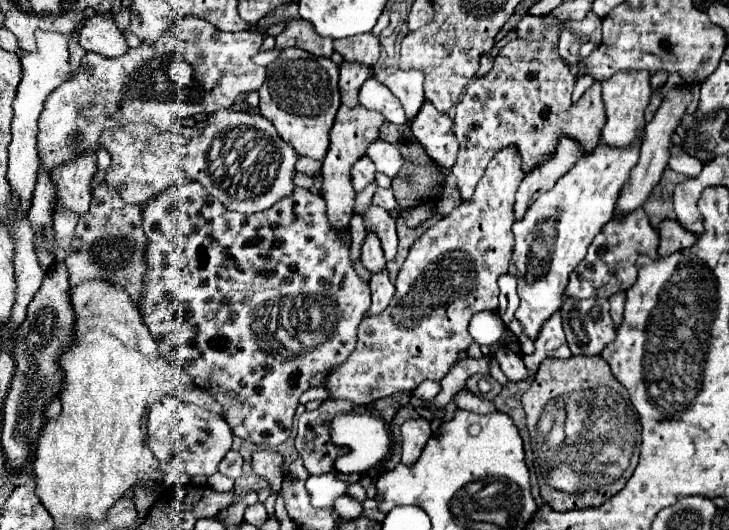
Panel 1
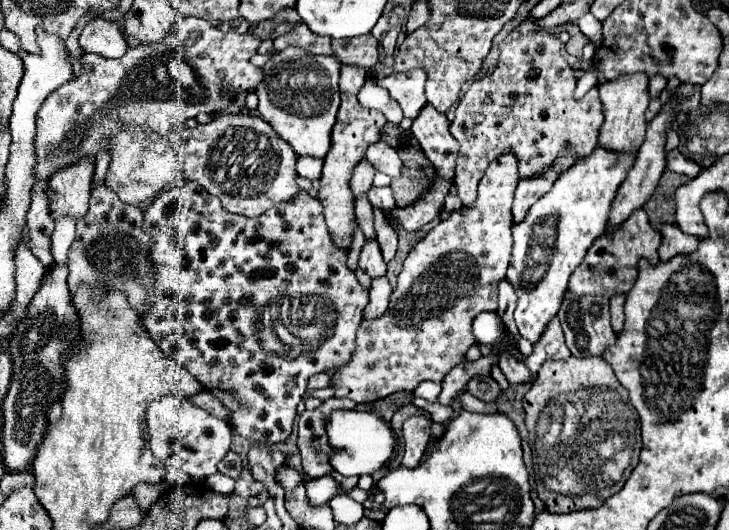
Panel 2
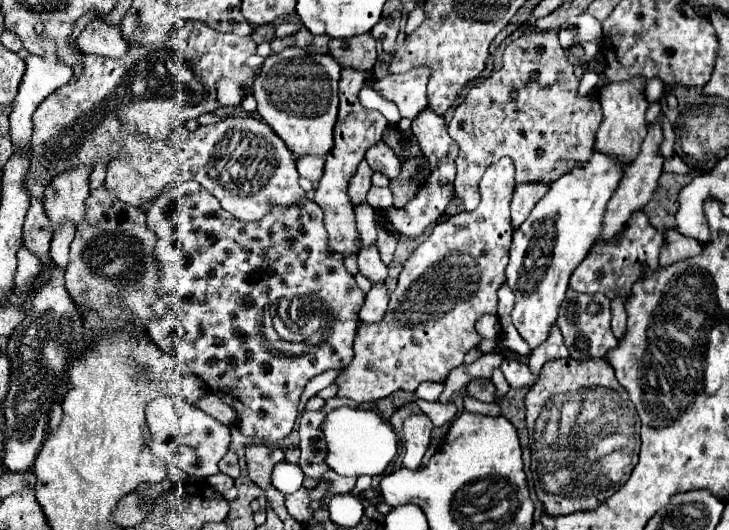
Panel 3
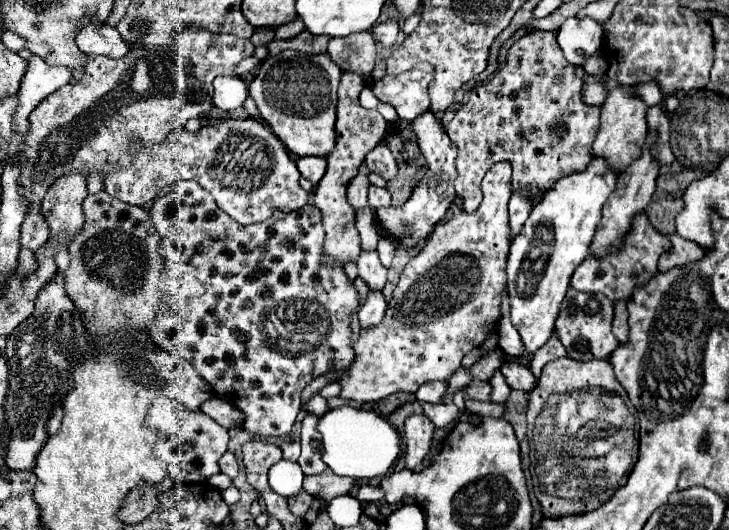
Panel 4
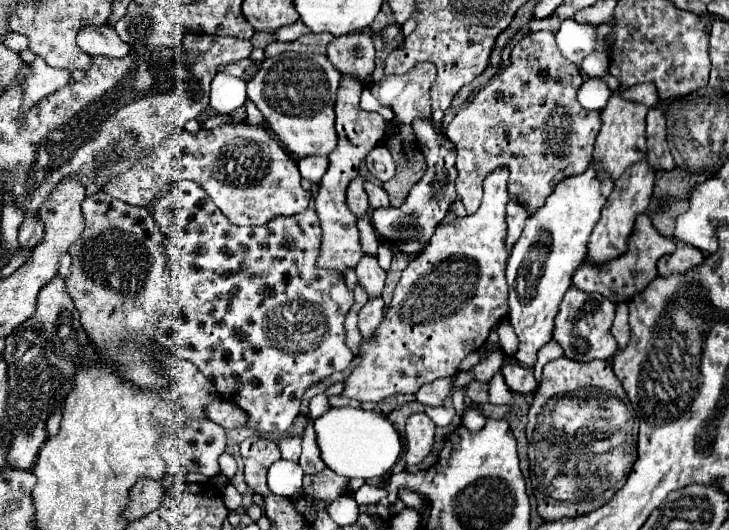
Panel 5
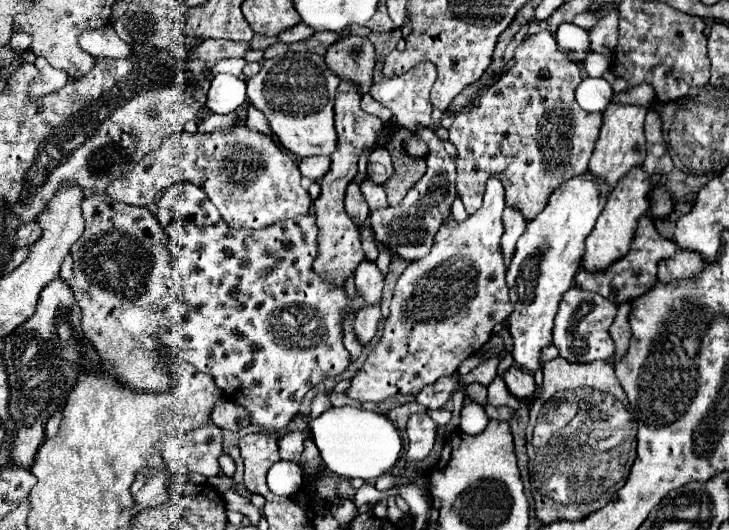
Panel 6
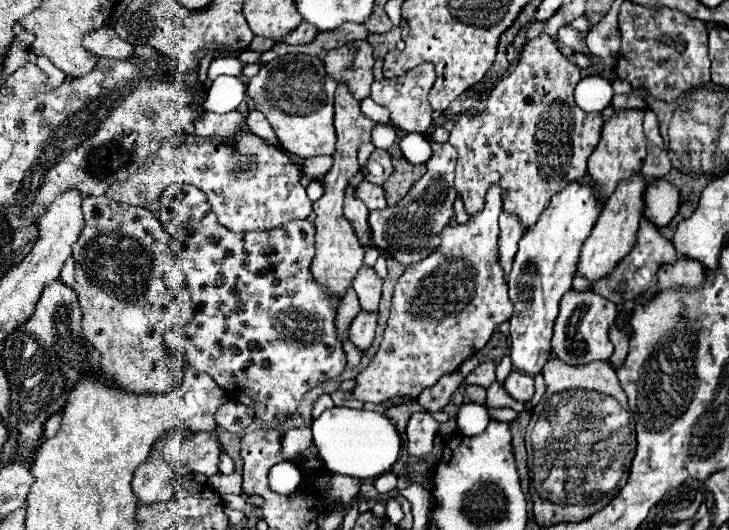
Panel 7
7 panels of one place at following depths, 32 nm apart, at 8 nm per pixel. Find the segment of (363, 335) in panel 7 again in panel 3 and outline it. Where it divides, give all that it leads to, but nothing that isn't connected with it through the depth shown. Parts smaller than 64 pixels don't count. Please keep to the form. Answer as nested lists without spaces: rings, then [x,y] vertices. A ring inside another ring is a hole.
[[[376,284],[366,294],[366,304],[360,310],[360,322],[380,322],[388,306],[388,294],[384,284]]]

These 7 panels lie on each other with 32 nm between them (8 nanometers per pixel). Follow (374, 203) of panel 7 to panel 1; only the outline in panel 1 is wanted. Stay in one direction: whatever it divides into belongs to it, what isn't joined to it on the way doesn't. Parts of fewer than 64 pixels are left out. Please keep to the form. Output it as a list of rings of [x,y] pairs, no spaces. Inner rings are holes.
[[[376,188],[374,196],[372,196],[372,204],[384,208],[386,212],[394,214],[398,210],[398,204],[394,200],[394,194],[392,194],[392,188]]]

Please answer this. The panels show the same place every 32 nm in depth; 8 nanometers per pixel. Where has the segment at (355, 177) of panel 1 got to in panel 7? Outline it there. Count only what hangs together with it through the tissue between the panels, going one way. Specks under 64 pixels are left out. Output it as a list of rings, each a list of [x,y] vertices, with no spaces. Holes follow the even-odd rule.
[[[348,186],[346,188],[346,200],[344,200],[344,216],[348,218],[348,222],[352,224],[358,240],[360,240],[360,246],[362,248],[368,248],[372,246],[372,240],[370,240],[370,228],[368,228],[368,208],[362,200],[358,200],[354,196],[354,188]]]

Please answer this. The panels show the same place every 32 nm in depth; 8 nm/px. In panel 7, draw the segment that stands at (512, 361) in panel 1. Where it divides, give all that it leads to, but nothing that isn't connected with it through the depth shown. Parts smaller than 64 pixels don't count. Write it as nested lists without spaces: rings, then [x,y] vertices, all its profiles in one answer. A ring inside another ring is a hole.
[[[512,372],[506,382],[504,382],[504,390],[516,400],[516,402],[530,402],[534,396],[534,378],[522,372]]]

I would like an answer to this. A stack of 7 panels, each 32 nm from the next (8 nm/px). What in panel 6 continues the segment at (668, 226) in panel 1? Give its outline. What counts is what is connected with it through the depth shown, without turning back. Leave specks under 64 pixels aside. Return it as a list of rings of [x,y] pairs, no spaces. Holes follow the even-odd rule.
[[[678,250],[672,260],[664,260],[658,266],[658,280],[662,284],[670,284],[672,280],[692,280],[698,278],[704,268],[704,262],[698,254]]]

